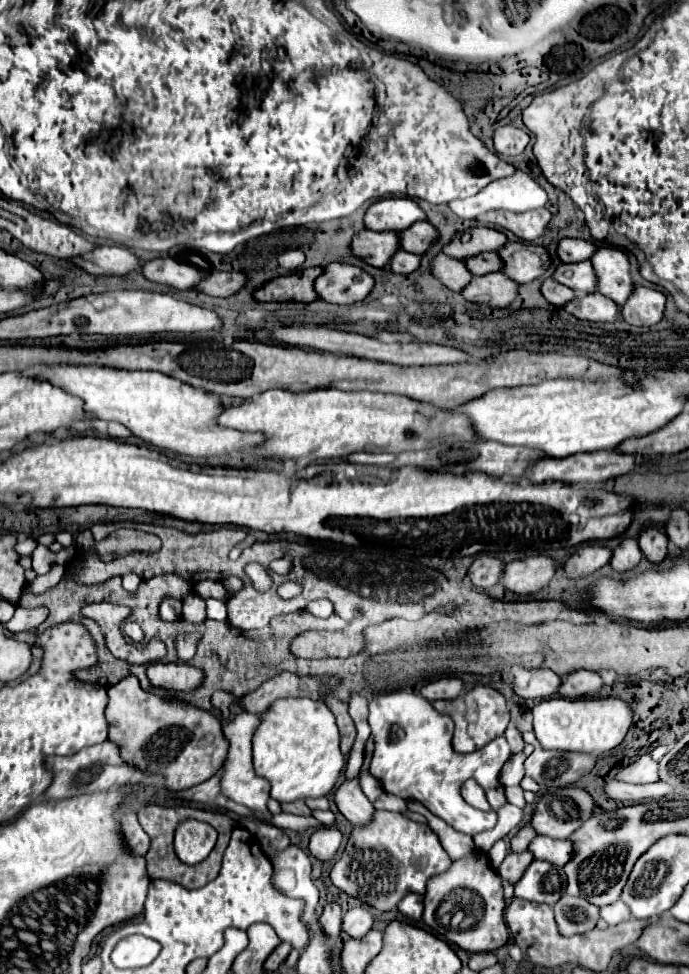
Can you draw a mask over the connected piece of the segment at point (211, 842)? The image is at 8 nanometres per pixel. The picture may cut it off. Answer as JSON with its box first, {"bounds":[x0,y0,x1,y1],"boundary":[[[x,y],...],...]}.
{"bounds":[175,821,215,863],"boundary":[[[181,821],[175,829],[175,853],[185,863],[203,861],[215,847],[215,829],[203,821]]]}

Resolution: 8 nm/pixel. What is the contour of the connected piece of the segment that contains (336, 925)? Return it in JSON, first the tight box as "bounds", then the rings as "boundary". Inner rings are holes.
{"bounds":[321,903,343,937],"boundary":[[[327,903],[321,913],[321,925],[329,937],[339,937],[341,933],[341,921],[343,921],[343,909],[339,903]]]}

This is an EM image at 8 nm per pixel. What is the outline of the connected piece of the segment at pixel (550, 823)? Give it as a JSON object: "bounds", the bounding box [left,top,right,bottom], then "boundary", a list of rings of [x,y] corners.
{"bounds":[531,785,595,839],"boundary":[[[575,785],[557,787],[553,793],[539,799],[531,825],[539,835],[553,839],[569,839],[595,809],[593,797]]]}

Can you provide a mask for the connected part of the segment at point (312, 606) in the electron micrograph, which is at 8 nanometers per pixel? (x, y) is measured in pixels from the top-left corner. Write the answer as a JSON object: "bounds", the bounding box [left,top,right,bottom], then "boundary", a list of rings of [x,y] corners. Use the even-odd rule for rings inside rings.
{"bounds":[305,599,333,619],"boundary":[[[317,599],[317,601],[311,601],[305,609],[307,609],[311,615],[321,617],[321,619],[327,619],[329,615],[333,615],[333,603],[331,603],[329,599]]]}

